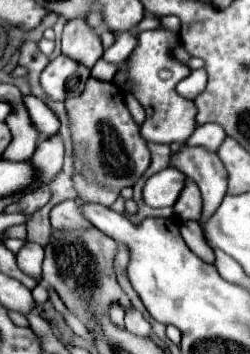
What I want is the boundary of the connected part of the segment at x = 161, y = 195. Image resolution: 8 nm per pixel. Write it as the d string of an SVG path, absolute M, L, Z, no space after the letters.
M170 166L168 170L162 170L152 178L148 178L142 192L144 202L152 208L174 206L180 192L184 190L184 184L186 184L186 176L180 170Z

